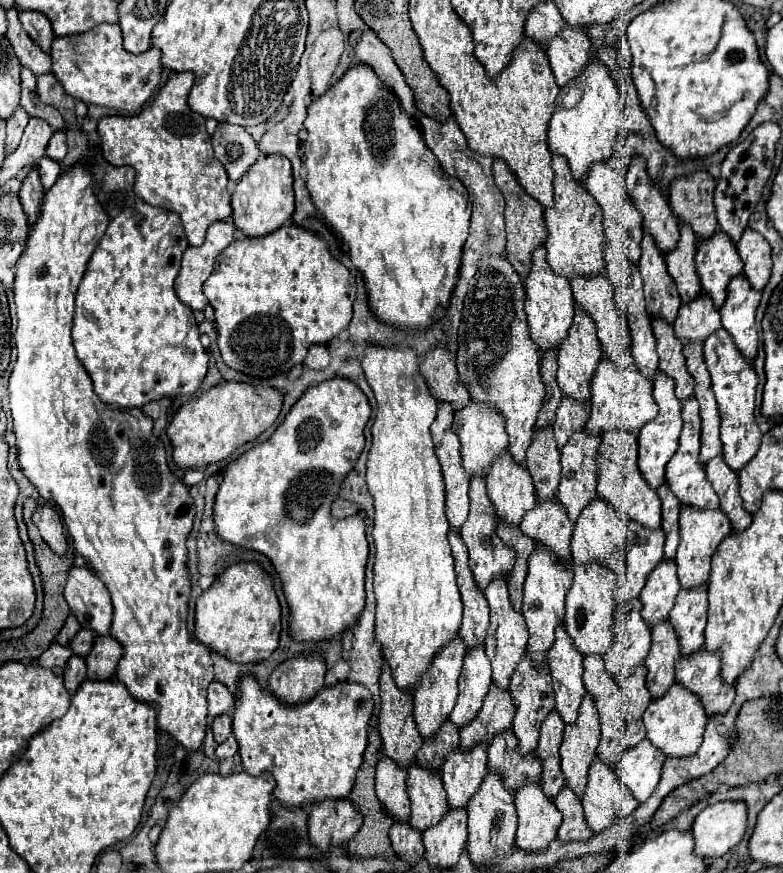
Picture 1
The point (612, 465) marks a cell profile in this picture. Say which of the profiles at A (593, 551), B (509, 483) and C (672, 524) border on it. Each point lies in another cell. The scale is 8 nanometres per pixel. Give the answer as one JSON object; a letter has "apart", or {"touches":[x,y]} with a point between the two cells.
{"A":{"touches":[607,503]},"B":"apart","C":{"touches":[661,508]}}

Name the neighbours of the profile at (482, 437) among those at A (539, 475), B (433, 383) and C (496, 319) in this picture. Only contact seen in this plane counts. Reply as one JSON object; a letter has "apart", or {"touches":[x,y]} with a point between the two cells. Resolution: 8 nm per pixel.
{"A":"apart","B":{"touches":[462,409]},"C":{"touches":[501,419]}}

